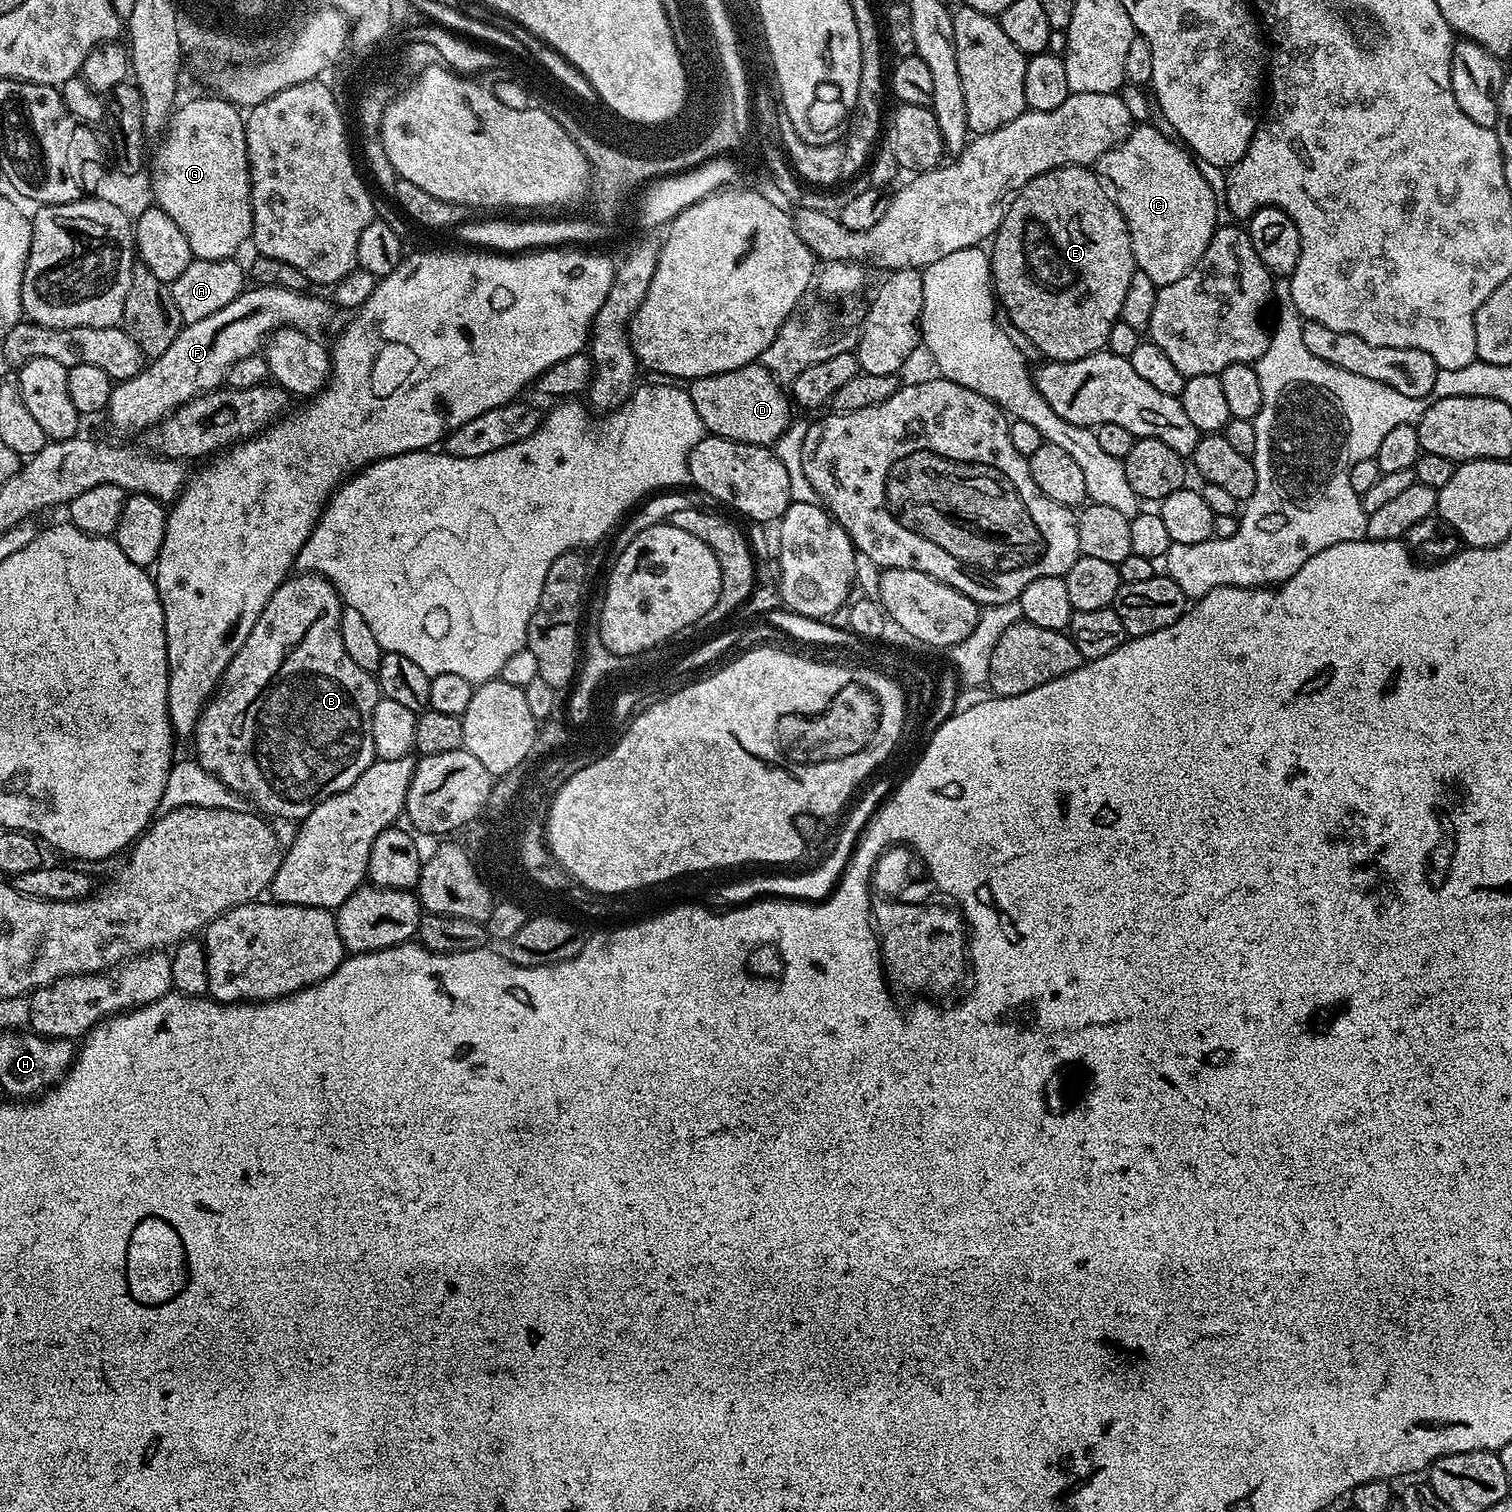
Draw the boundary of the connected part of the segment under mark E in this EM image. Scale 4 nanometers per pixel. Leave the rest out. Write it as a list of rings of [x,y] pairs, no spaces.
[[[1067,164],[1065,168],[1050,170],[1038,178],[1034,178],[1021,192],[1017,192],[1016,199],[1008,207],[1008,213],[1004,216],[1002,226],[996,231],[995,237],[991,241],[990,259],[992,262],[992,287],[1003,315],[1004,312],[1008,315],[1009,322],[1044,355],[1044,358],[1049,361],[1060,360],[1061,362],[1081,360],[1090,354],[1101,351],[1107,345],[1110,330],[1120,319],[1122,302],[1126,299],[1130,278],[1138,271],[1136,259],[1132,253],[1132,239],[1128,233],[1128,223],[1124,221],[1123,214],[1108,195],[1108,190],[1104,187],[1100,177],[1091,167],[1079,164]]]

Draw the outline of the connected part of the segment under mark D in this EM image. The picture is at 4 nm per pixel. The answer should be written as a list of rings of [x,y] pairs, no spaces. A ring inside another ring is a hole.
[[[759,362],[747,364],[738,370],[730,370],[713,376],[700,376],[687,385],[690,402],[694,402],[694,410],[698,410],[698,418],[702,418],[705,429],[711,435],[721,436],[727,440],[737,440],[743,444],[775,445],[776,439],[786,431],[794,419],[793,401],[789,393],[782,389],[781,381],[764,368]]]

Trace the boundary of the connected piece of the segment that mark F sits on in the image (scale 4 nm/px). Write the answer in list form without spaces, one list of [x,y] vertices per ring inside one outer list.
[[[252,286],[234,298],[230,306],[222,306],[222,310],[210,314],[210,318],[184,324],[166,354],[155,357],[134,378],[119,381],[113,387],[106,409],[109,422],[120,432],[147,430],[203,392],[221,387],[229,379],[232,367],[239,360],[256,356],[268,337],[280,328],[296,328],[309,334],[326,331],[335,322],[337,309],[331,299],[312,295]]]

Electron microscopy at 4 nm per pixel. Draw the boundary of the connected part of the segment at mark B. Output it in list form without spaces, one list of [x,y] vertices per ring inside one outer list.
[[[301,571],[299,574],[292,574],[285,579],[283,584],[274,590],[270,602],[262,610],[258,622],[250,630],[242,650],[234,654],[230,666],[224,671],[224,677],[216,685],[216,691],[212,693],[212,699],[205,704],[200,717],[196,723],[194,741],[196,740],[196,752],[194,759],[210,774],[214,774],[222,781],[228,789],[236,793],[237,797],[249,800],[265,817],[280,816],[284,822],[299,822],[314,810],[326,798],[354,786],[362,774],[376,759],[374,750],[374,738],[372,737],[372,715],[374,706],[382,698],[380,685],[373,673],[362,670],[350,654],[346,654],[346,646],[342,646],[342,634],[340,633],[340,613],[342,601],[336,587],[326,576],[317,576],[315,572]]]

